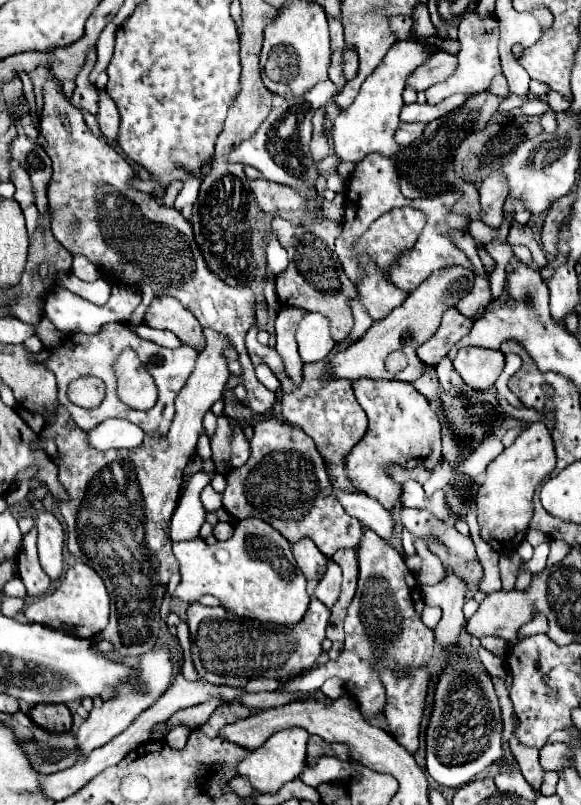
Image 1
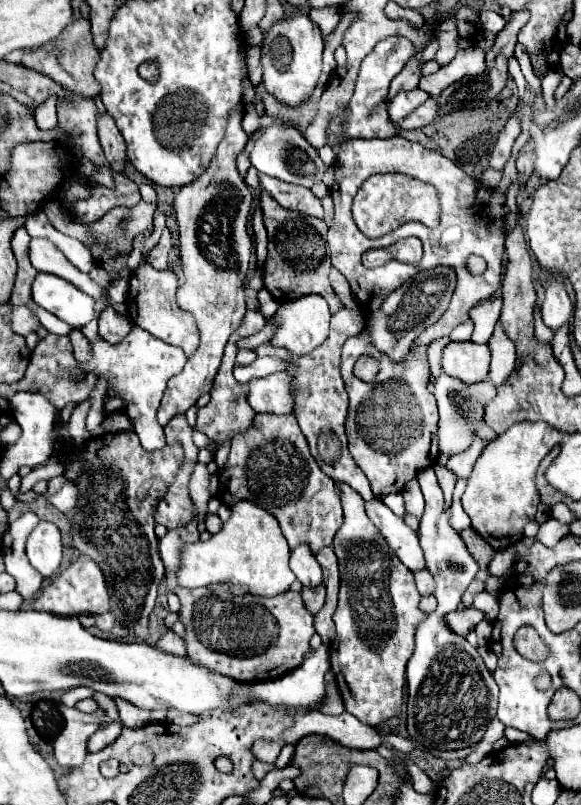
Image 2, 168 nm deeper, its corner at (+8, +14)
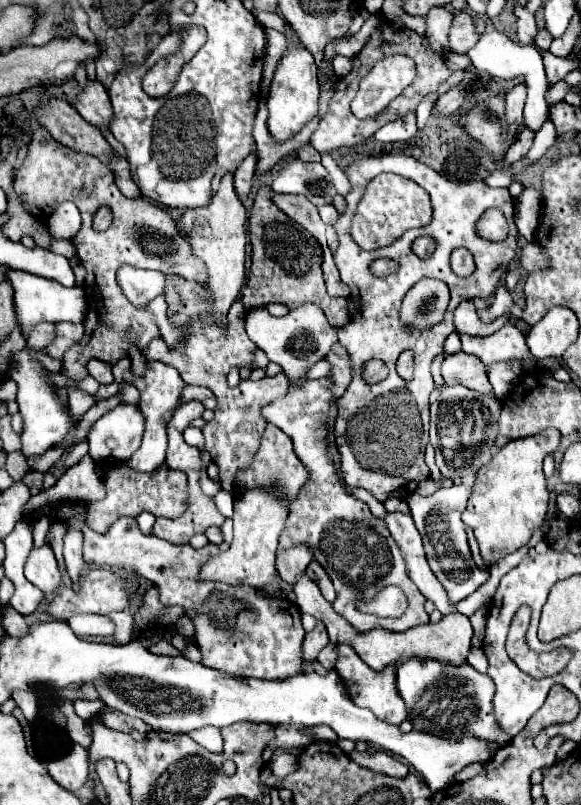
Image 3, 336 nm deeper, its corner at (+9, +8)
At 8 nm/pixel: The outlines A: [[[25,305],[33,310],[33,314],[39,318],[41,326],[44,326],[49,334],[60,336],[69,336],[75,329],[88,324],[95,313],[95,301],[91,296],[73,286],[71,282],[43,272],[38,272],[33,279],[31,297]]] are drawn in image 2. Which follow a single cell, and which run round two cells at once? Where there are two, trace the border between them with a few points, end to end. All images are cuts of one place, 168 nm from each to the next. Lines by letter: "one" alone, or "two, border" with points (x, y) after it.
A: two, border (31, 296), (39, 306), (55, 314), (75, 328)

